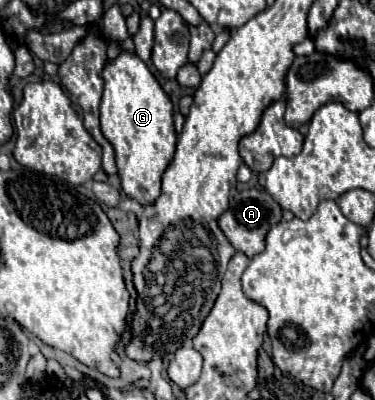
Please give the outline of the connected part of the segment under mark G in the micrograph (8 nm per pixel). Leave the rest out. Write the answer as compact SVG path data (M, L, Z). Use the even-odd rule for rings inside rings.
M121 51L117 59L109 61L103 69L103 79L105 79L105 91L101 99L101 131L107 137L107 141L115 149L117 157L117 169L121 177L121 187L123 191L147 207L147 203L155 203L161 191L161 177L167 165L173 159L175 153L175 143L177 143L177 133L173 127L173 103L157 83L155 75L149 71L149 67L133 53Z

